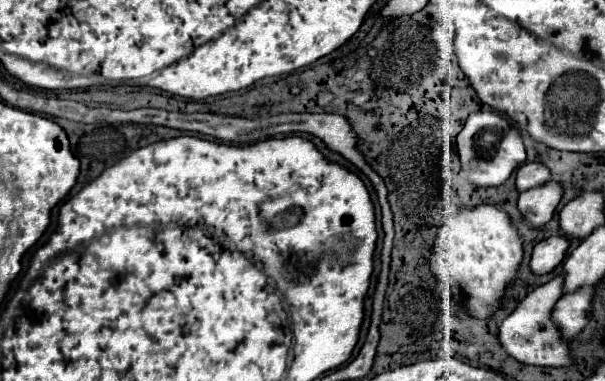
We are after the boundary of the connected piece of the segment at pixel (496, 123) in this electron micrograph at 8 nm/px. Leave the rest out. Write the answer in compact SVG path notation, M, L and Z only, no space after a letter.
M491 111L469 115L457 137L457 151L467 181L477 187L497 187L505 183L521 163L525 163L525 147L519 129L507 117Z

